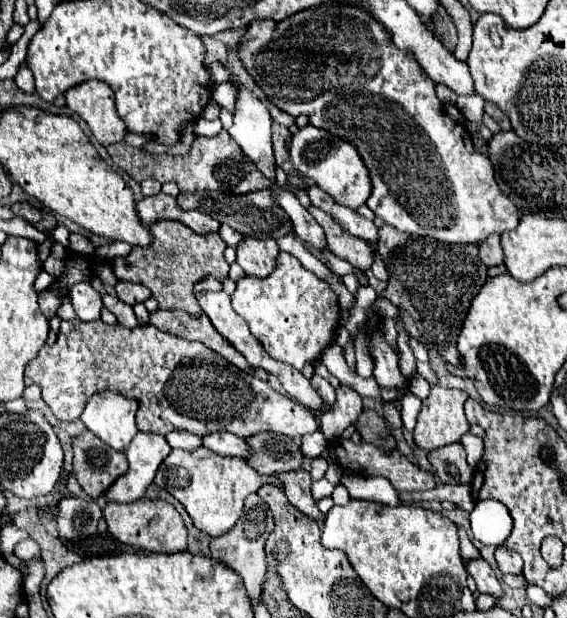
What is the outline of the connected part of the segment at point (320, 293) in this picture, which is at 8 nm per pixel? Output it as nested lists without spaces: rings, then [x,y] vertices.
[[[279,251],[277,267],[269,277],[241,277],[231,295],[231,303],[267,353],[297,369],[315,363],[323,355],[335,341],[341,321],[341,309],[337,295],[333,295],[333,287],[329,287],[325,279],[317,279],[317,275],[305,271],[305,267],[285,251]]]

